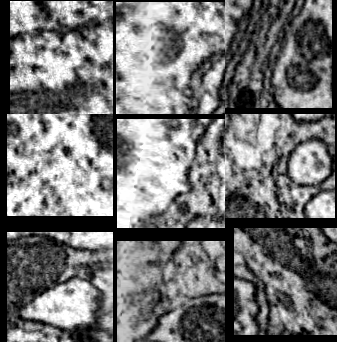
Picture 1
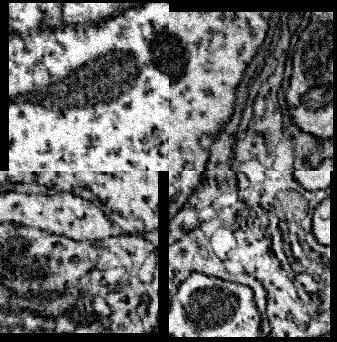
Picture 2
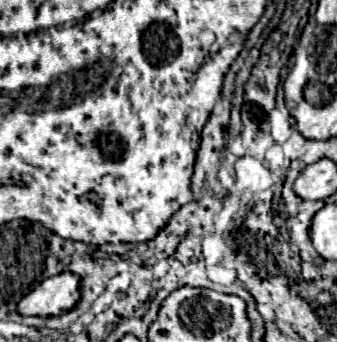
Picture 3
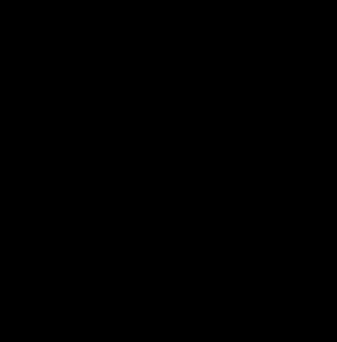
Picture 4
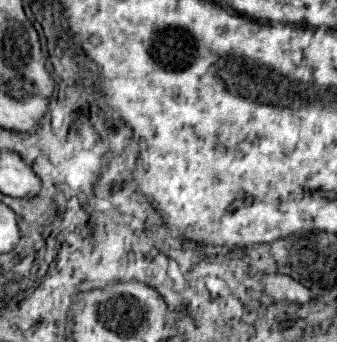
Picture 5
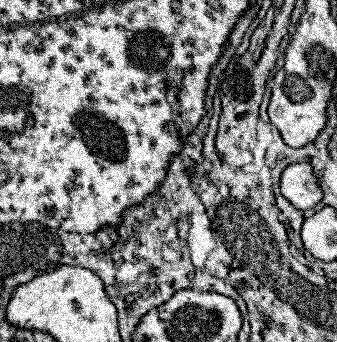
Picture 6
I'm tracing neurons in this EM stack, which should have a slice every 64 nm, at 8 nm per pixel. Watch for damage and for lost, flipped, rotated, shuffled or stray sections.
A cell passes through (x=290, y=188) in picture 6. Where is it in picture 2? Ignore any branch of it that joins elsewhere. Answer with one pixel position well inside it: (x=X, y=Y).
(x=319, y=172)

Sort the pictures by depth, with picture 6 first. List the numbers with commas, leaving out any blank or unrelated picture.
6, 1, 3, 5, 2

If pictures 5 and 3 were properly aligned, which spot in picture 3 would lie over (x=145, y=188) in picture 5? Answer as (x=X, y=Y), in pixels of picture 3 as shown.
(x=189, y=197)

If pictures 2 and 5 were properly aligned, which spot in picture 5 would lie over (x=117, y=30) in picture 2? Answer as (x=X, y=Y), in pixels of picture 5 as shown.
(x=228, y=27)

